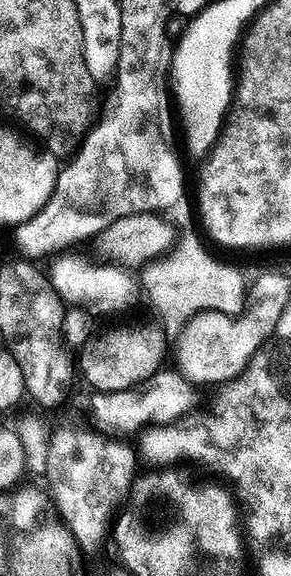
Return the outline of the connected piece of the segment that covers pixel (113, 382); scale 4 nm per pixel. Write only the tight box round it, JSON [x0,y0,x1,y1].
[80,324,168,392]

